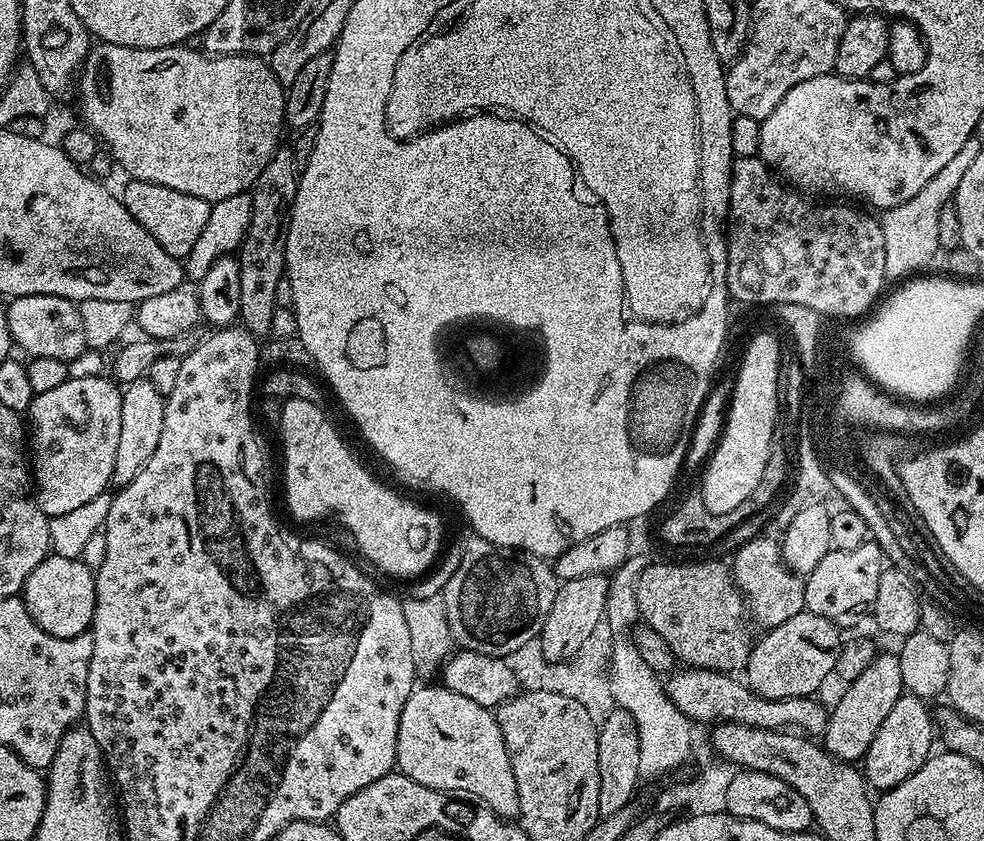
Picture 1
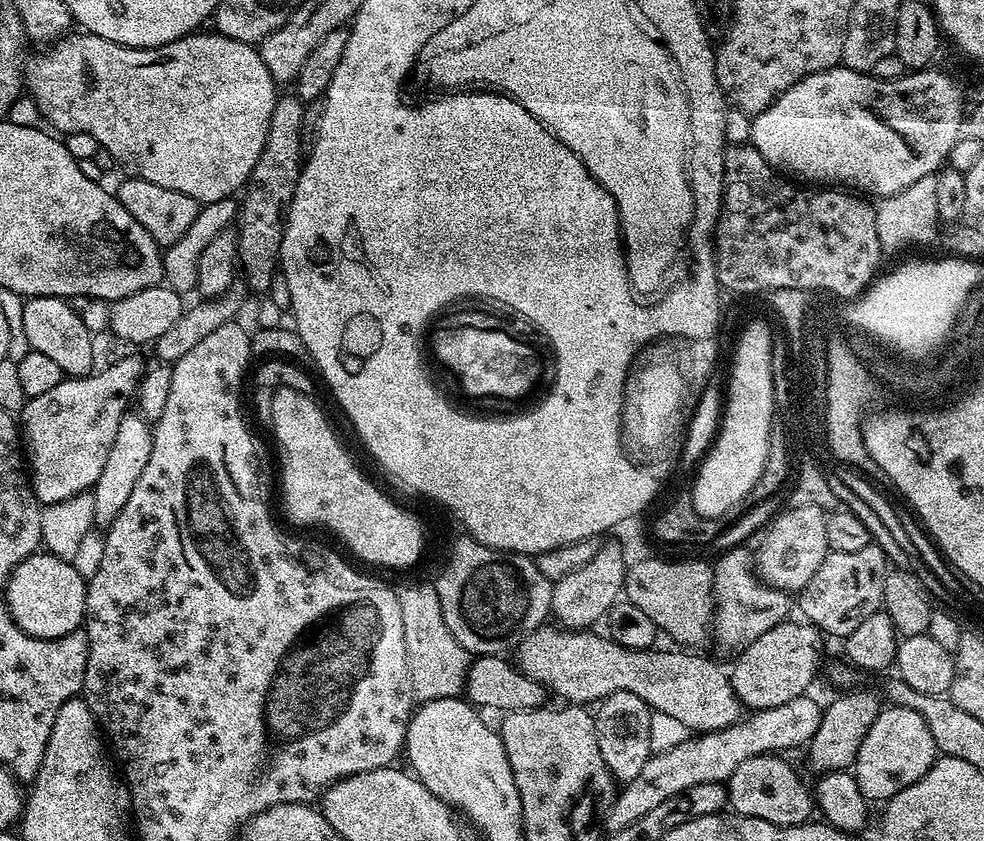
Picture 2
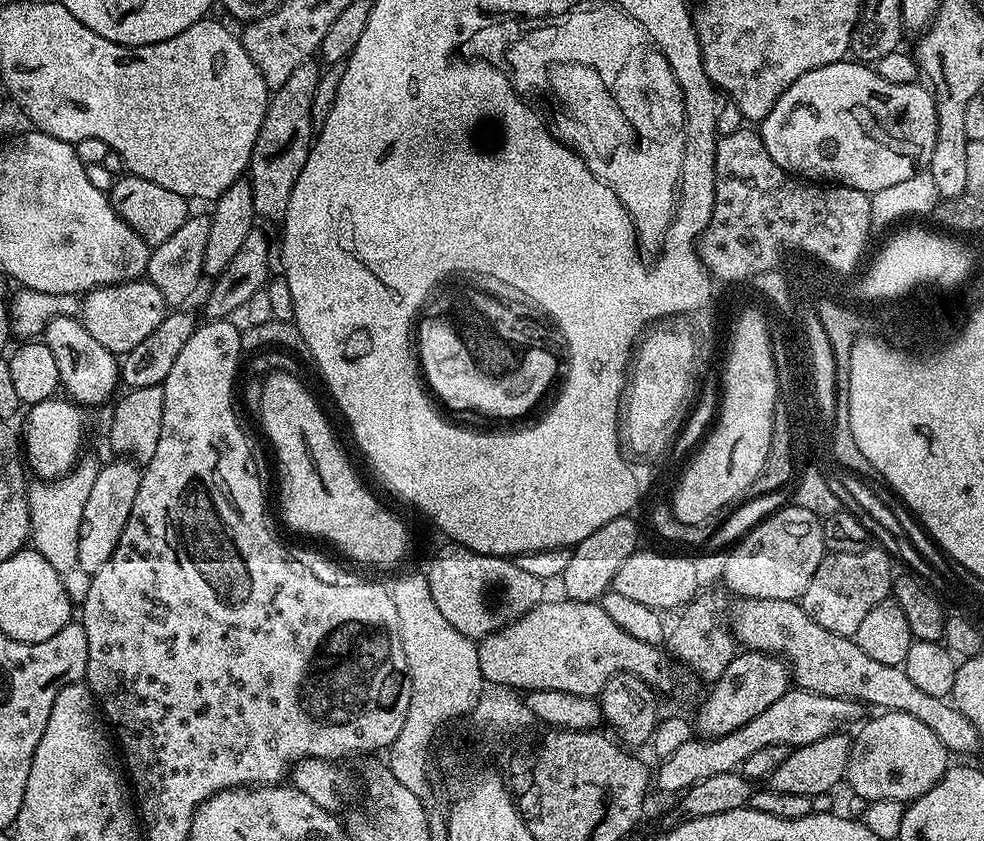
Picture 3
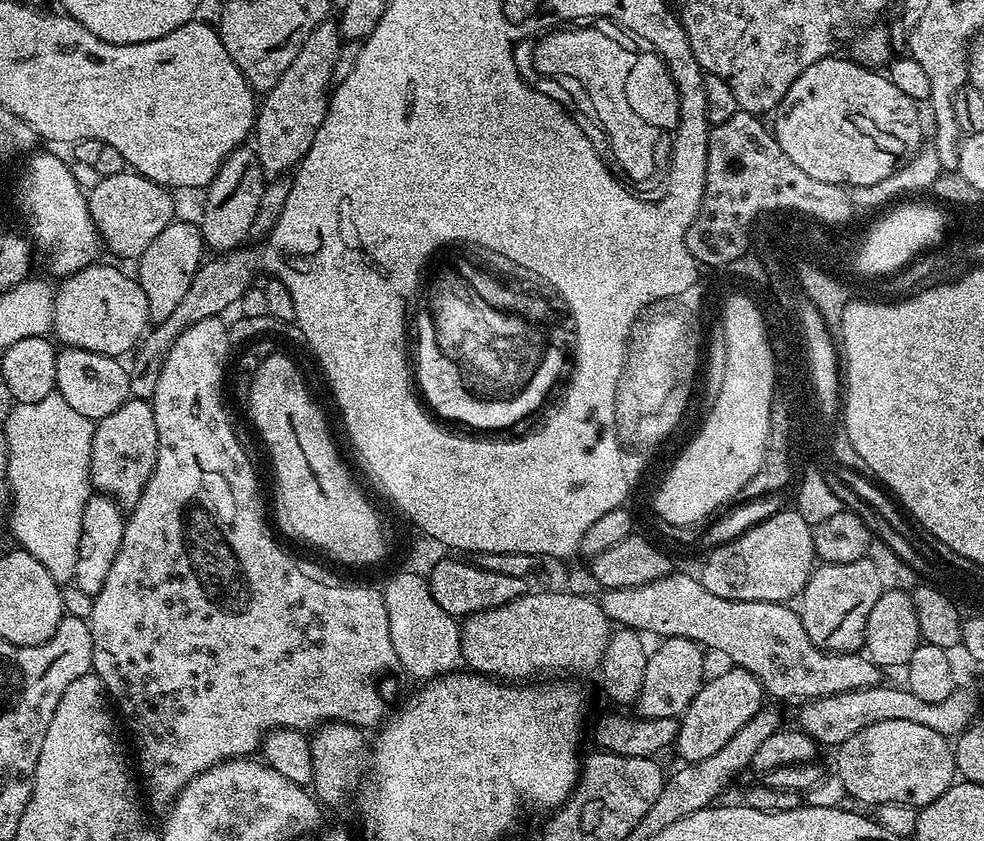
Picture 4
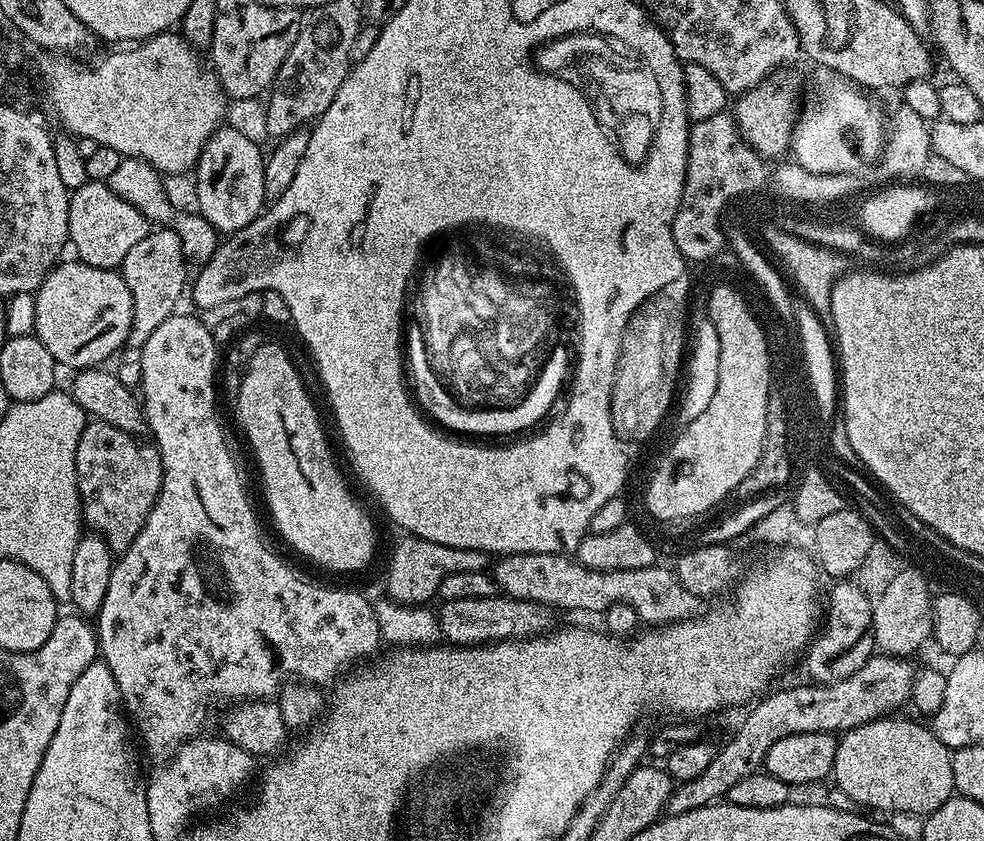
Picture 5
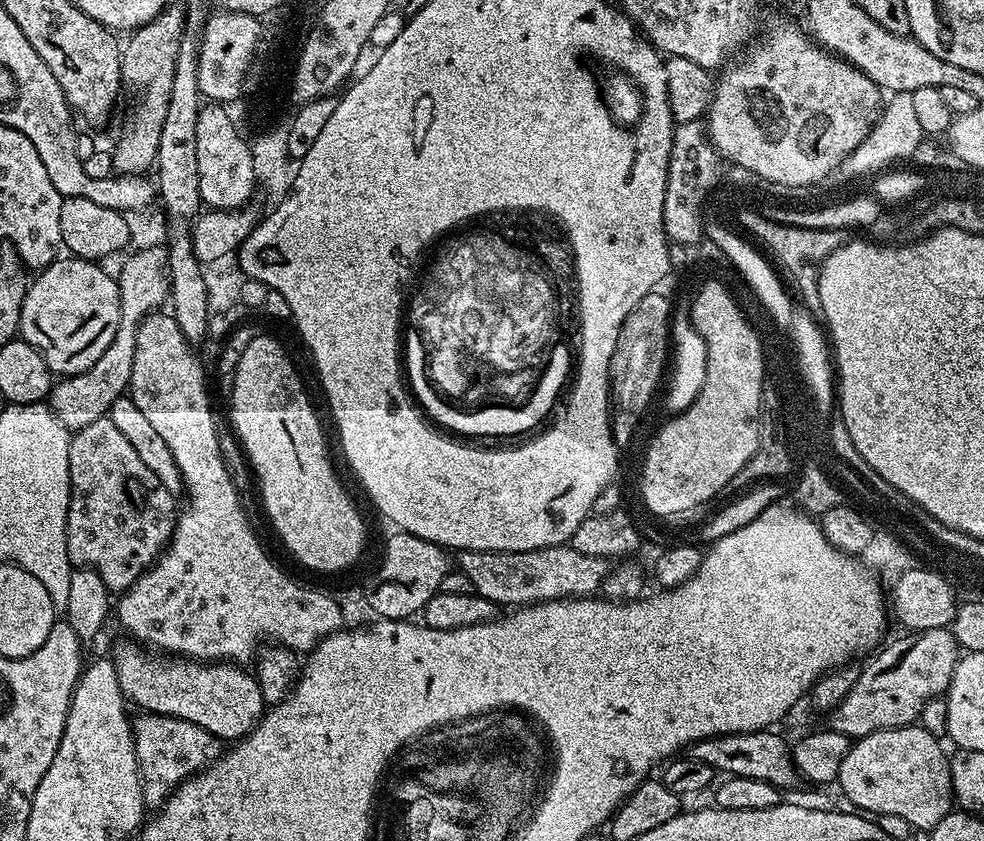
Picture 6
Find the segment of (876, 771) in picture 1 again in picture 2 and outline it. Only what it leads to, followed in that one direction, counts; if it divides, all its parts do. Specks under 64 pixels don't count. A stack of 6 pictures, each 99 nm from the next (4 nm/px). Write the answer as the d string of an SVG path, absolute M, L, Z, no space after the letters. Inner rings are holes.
M881 707L878 718L874 718L874 726L870 726L870 734L866 734L862 746L858 746L854 765L858 790L868 802L887 802L894 794L906 790L906 786L918 782L937 758L934 734L930 734L930 726L926 726L922 714L909 708Z

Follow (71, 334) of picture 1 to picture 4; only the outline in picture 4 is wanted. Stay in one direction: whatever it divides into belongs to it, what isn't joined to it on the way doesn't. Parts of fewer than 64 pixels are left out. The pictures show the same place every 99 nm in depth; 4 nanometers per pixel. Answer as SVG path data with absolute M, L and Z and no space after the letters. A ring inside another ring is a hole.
M61 347L56 353L56 391L78 410L78 414L86 414L93 422L106 418L106 414L114 414L114 410L130 398L132 387L128 381L128 368L120 363L115 356Z

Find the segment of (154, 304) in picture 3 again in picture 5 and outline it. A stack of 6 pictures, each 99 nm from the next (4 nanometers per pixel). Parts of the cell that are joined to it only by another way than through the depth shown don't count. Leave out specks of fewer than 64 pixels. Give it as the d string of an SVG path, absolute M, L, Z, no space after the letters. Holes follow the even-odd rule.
M71 259L57 263L34 292L34 334L50 350L57 365L83 370L103 365L127 345L134 302L130 286L119 271Z

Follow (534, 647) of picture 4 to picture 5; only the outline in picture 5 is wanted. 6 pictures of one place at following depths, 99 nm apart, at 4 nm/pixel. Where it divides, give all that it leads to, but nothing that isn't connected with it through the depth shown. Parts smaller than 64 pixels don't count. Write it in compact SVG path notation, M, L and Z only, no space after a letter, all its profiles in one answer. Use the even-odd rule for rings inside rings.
M503 594L445 600L439 606L441 608L436 613L441 637L452 646L483 646L498 640L523 640L547 633L553 627L554 612L547 604L526 602Z

